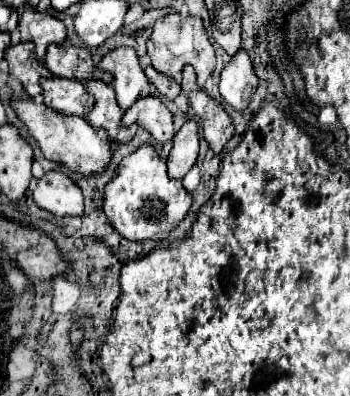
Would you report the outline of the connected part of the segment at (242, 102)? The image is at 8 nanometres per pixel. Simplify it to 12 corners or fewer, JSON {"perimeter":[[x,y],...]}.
{"perimeter":[[240,50],[220,74],[220,94],[244,112],[256,92],[252,62]]}

